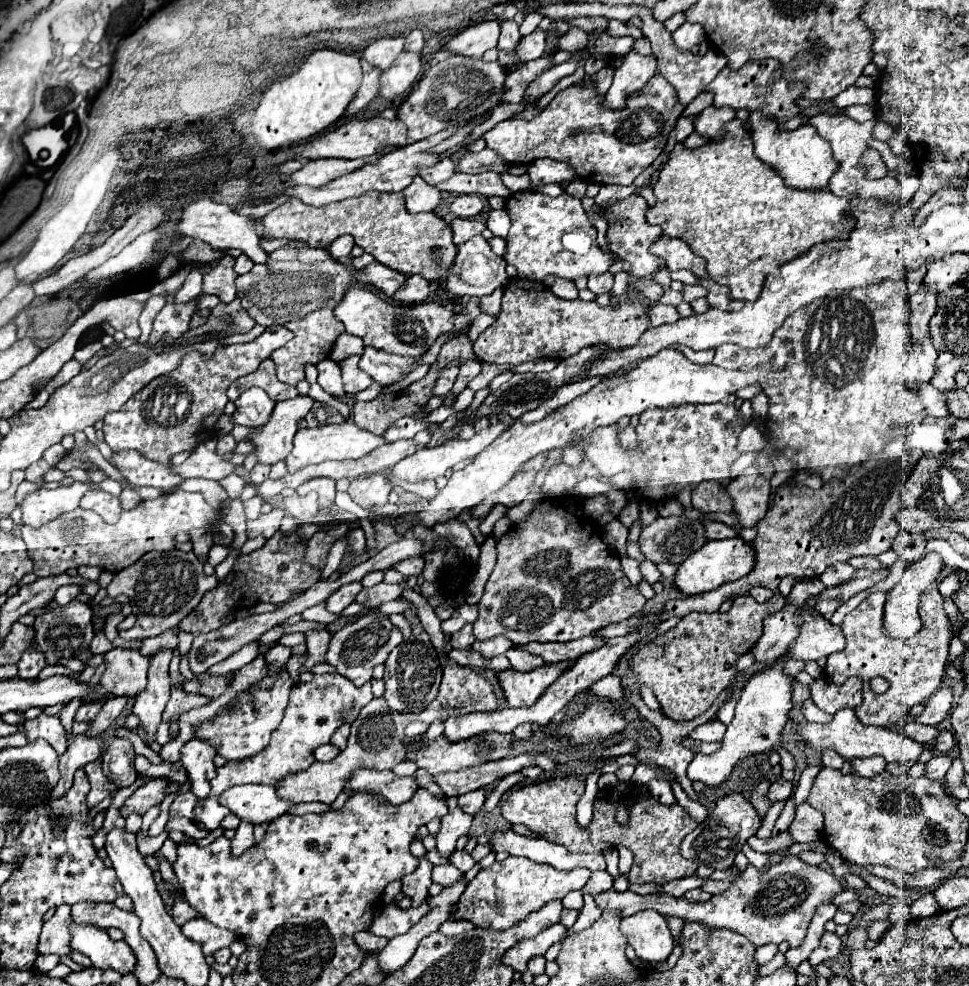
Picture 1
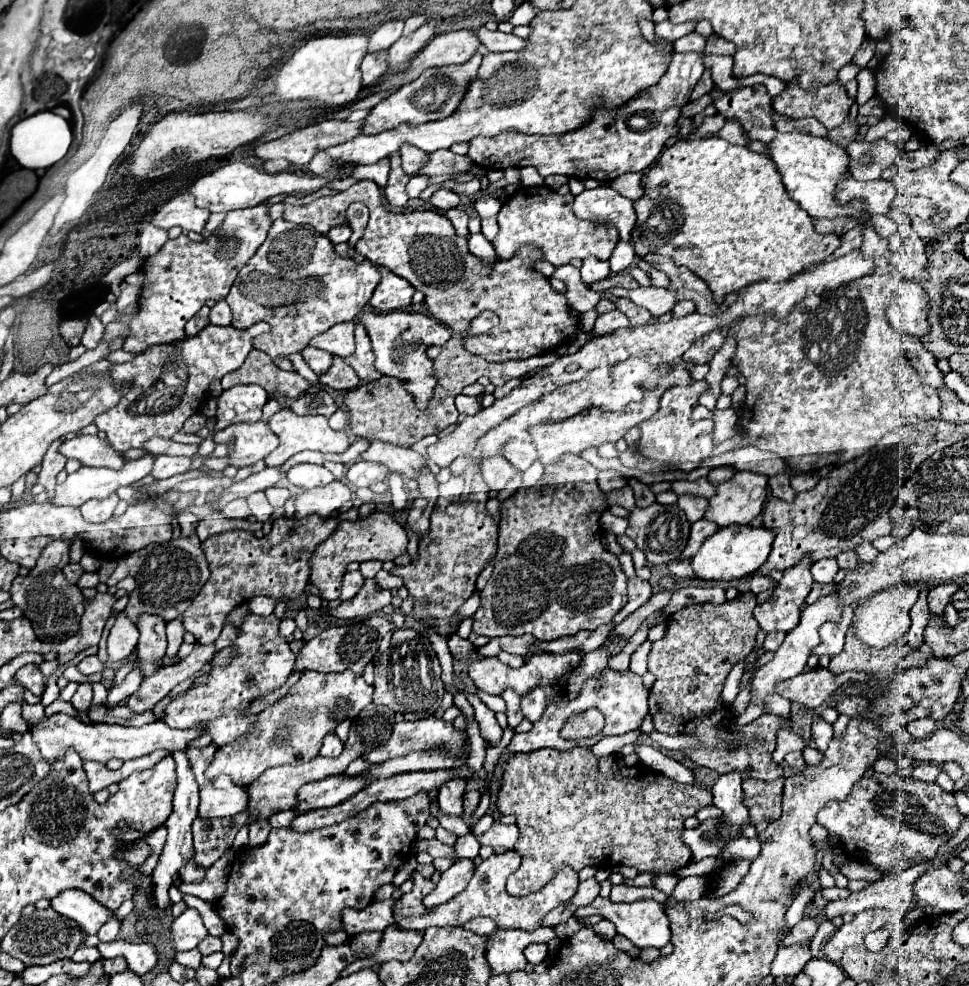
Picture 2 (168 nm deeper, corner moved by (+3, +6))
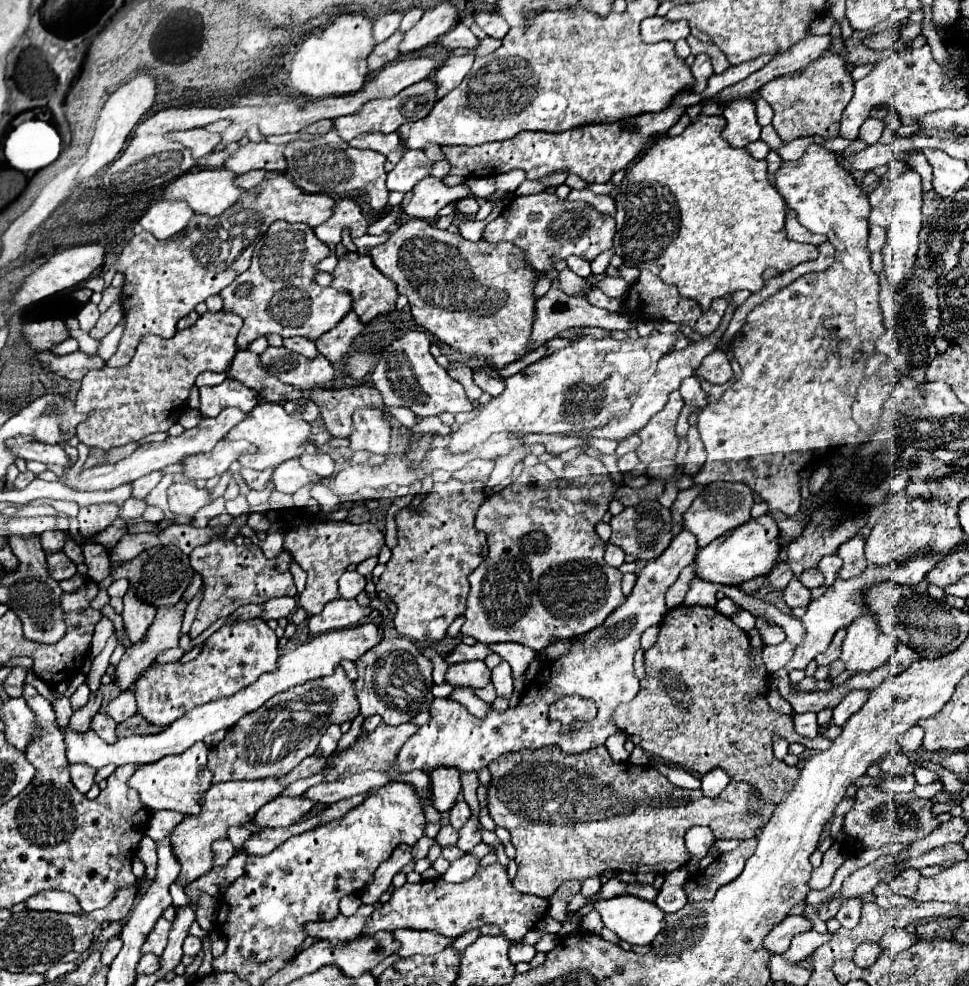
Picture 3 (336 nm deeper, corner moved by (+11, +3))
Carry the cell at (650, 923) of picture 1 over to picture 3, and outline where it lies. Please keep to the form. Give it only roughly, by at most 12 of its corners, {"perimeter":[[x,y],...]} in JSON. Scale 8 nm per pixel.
{"perimeter":[[636,896],[600,900],[594,910],[628,944],[652,944],[664,912]]}

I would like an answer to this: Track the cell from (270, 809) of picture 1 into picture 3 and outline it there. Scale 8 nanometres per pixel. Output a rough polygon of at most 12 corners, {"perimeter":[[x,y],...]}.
{"perimeter":[[209,748],[144,764],[130,786],[154,812],[198,816]]}

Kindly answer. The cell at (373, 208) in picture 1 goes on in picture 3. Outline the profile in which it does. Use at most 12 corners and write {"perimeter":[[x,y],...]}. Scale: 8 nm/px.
{"perimeter":[[410,218],[368,248],[416,324],[502,370],[528,352],[538,272]]}

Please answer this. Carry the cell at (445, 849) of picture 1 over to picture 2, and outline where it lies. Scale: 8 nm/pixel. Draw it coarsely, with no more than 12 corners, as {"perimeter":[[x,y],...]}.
{"perimeter":[[450,779],[438,791],[440,811],[462,815],[464,779]]}

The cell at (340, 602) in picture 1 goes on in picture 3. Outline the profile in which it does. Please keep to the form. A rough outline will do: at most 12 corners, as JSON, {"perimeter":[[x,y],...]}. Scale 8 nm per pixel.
{"perimeter":[[358,572],[340,576],[340,596],[356,598],[366,586]]}

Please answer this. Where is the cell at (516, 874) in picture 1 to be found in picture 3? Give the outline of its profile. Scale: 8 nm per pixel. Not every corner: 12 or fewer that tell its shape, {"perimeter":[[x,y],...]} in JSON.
{"perimeter":[[506,866],[460,884],[404,884],[364,934],[432,930],[458,938],[496,924],[518,942],[548,900],[512,890]]}

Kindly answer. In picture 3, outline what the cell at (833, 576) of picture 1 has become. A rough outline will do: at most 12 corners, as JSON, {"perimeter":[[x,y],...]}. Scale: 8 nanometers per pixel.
{"perimeter":[[818,568],[806,570],[800,582],[812,588],[824,586],[824,574]]}

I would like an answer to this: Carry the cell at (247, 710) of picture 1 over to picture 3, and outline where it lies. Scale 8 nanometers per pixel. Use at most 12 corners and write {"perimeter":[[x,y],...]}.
{"perimeter":[[264,620],[224,624],[188,664],[152,664],[136,680],[154,726],[276,670]]}

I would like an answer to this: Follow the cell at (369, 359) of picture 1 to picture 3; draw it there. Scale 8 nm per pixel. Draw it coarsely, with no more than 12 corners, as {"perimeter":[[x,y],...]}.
{"perimeter":[[350,312],[318,338],[318,352],[332,364],[350,354],[366,326]]}

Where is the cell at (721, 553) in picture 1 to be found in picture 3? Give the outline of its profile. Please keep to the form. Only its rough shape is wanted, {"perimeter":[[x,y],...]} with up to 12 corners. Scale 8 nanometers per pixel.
{"perimeter":[[772,516],[698,550],[696,576],[740,586],[766,576],[780,544]]}

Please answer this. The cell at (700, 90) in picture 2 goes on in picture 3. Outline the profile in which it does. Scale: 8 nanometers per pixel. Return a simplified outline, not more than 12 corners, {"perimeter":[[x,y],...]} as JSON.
{"perimeter":[[706,54],[696,56],[692,64],[694,84],[690,92],[702,94],[712,74]]}

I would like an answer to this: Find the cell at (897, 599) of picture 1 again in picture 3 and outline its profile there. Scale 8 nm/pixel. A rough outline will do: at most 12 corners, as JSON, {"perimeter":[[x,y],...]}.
{"perimeter":[[858,616],[840,658],[852,672],[890,660],[898,644],[878,616]]}

